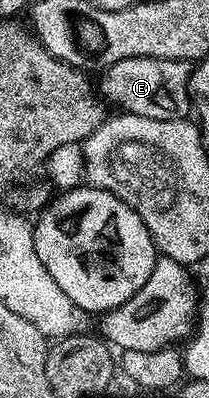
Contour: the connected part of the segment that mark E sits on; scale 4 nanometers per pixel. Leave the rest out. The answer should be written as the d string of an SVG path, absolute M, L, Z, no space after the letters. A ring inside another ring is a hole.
M135 56L107 66L100 85L98 81L98 91L107 104L112 103L125 113L148 119L185 118L190 111L188 85L191 70L191 64L186 61Z

